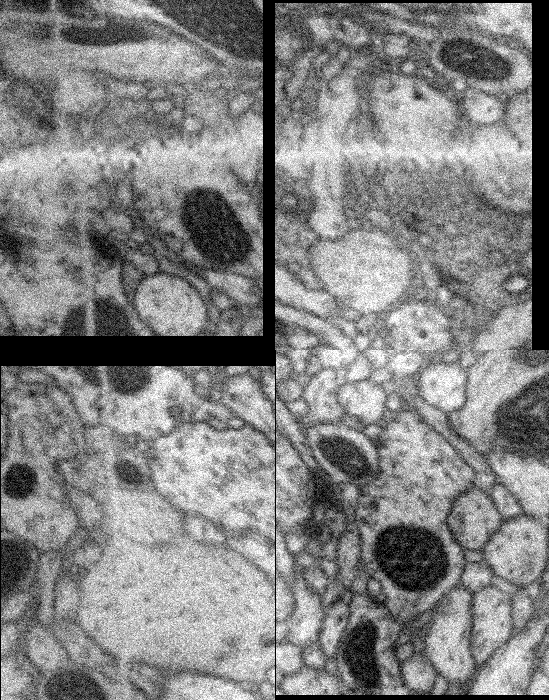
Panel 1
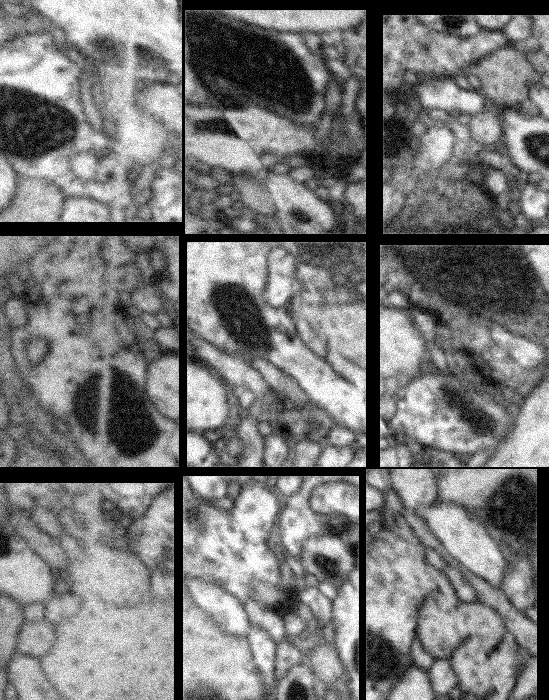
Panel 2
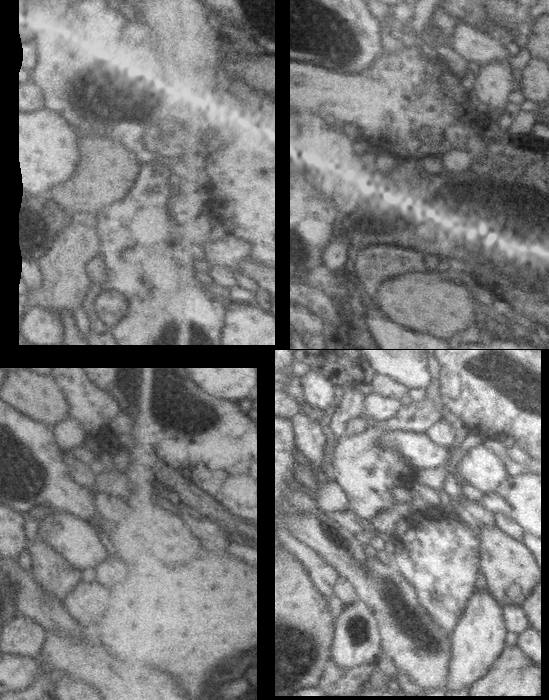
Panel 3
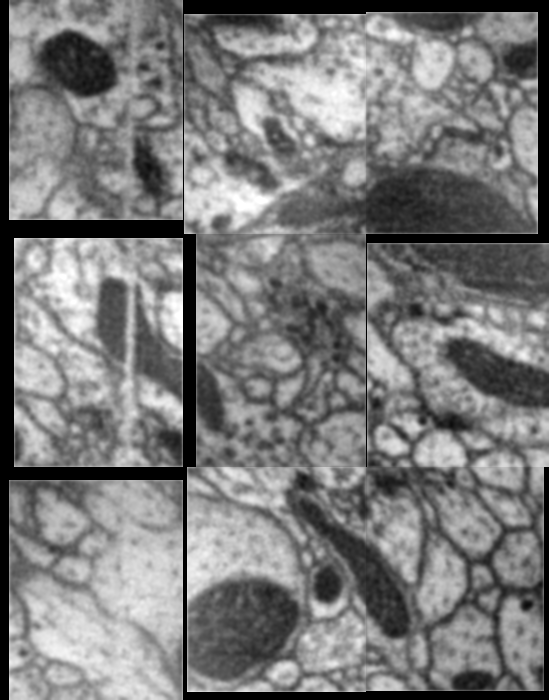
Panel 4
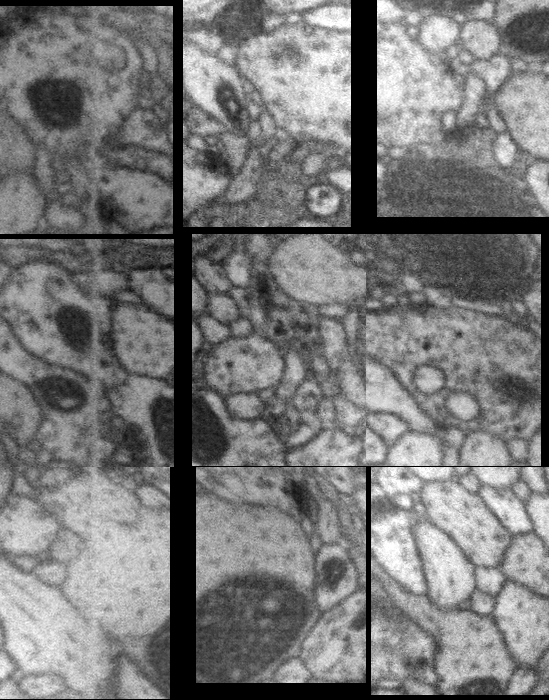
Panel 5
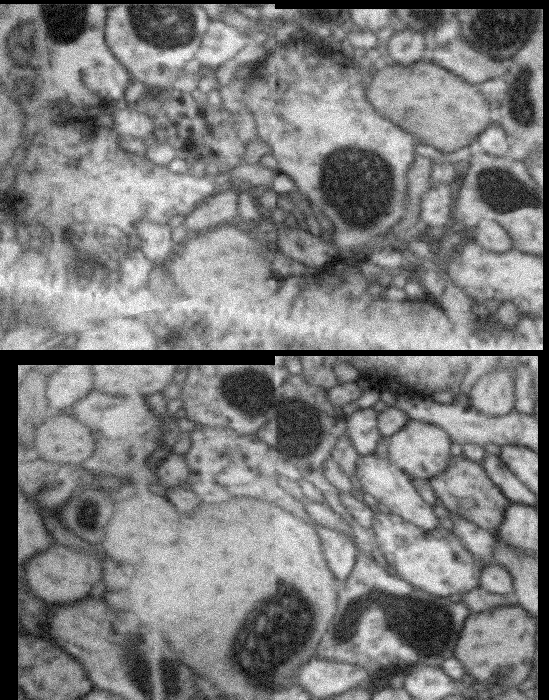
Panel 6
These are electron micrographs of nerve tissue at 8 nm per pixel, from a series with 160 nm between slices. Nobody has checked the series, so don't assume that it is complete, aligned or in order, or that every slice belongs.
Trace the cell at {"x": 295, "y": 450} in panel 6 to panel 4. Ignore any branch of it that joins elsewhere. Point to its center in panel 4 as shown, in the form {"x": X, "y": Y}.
{"x": 314, "y": 409}

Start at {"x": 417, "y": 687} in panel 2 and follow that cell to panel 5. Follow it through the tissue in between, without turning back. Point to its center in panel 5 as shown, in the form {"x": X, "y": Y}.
{"x": 452, "y": 578}

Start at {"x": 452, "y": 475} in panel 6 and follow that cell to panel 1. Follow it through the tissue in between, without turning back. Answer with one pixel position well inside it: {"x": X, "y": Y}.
{"x": 476, "y": 518}

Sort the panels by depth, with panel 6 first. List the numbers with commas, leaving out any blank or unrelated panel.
6, 5, 4, 3, 2, 1

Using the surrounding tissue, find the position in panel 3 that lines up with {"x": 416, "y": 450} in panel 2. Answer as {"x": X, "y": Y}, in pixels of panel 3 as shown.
{"x": 465, "y": 422}

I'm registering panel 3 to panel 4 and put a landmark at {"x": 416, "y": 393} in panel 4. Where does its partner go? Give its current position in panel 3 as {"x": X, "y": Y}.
{"x": 453, "y": 407}

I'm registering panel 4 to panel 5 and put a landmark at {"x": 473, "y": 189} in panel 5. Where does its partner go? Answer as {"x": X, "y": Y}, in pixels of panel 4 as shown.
{"x": 466, "y": 207}

